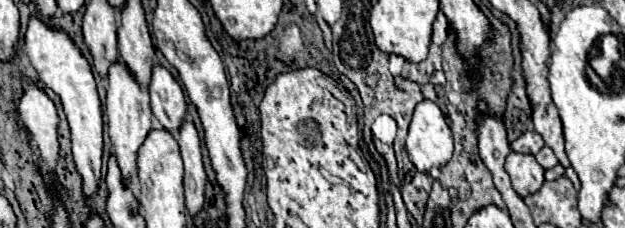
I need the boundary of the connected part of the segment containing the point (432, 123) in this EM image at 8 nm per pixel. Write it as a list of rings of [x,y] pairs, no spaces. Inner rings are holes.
[[[423,100],[415,106],[405,148],[411,162],[421,172],[429,172],[433,166],[439,168],[449,162],[453,154],[453,136],[445,114],[435,102]]]

